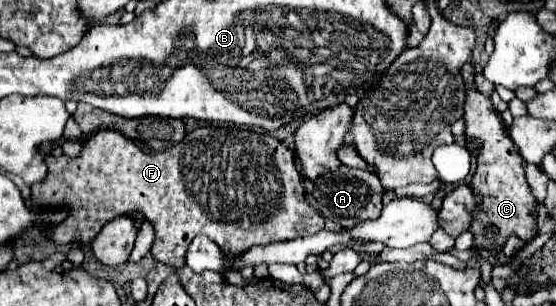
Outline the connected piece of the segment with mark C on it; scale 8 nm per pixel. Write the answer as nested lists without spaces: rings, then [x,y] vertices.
[[[466,63],[466,67],[462,67],[462,79],[466,79],[466,101],[464,101],[464,123],[466,123],[466,131],[464,131],[464,135],[466,135],[468,141],[478,141],[480,143],[478,155],[476,155],[476,171],[474,171],[472,181],[468,185],[472,187],[474,195],[480,195],[480,199],[482,199],[482,203],[478,203],[478,207],[474,209],[474,221],[470,223],[468,231],[474,235],[474,249],[488,251],[500,265],[512,265],[512,261],[516,259],[518,253],[506,257],[506,255],[502,255],[502,247],[504,247],[504,243],[506,243],[506,239],[510,235],[516,235],[526,245],[536,239],[536,235],[538,235],[538,215],[534,213],[534,209],[536,209],[538,201],[532,195],[532,191],[530,191],[530,187],[528,187],[528,183],[524,179],[524,167],[526,167],[524,159],[518,155],[512,139],[508,137],[506,125],[502,123],[498,111],[492,107],[492,101],[478,91],[478,87],[474,83],[474,75],[476,75],[474,63]]]

